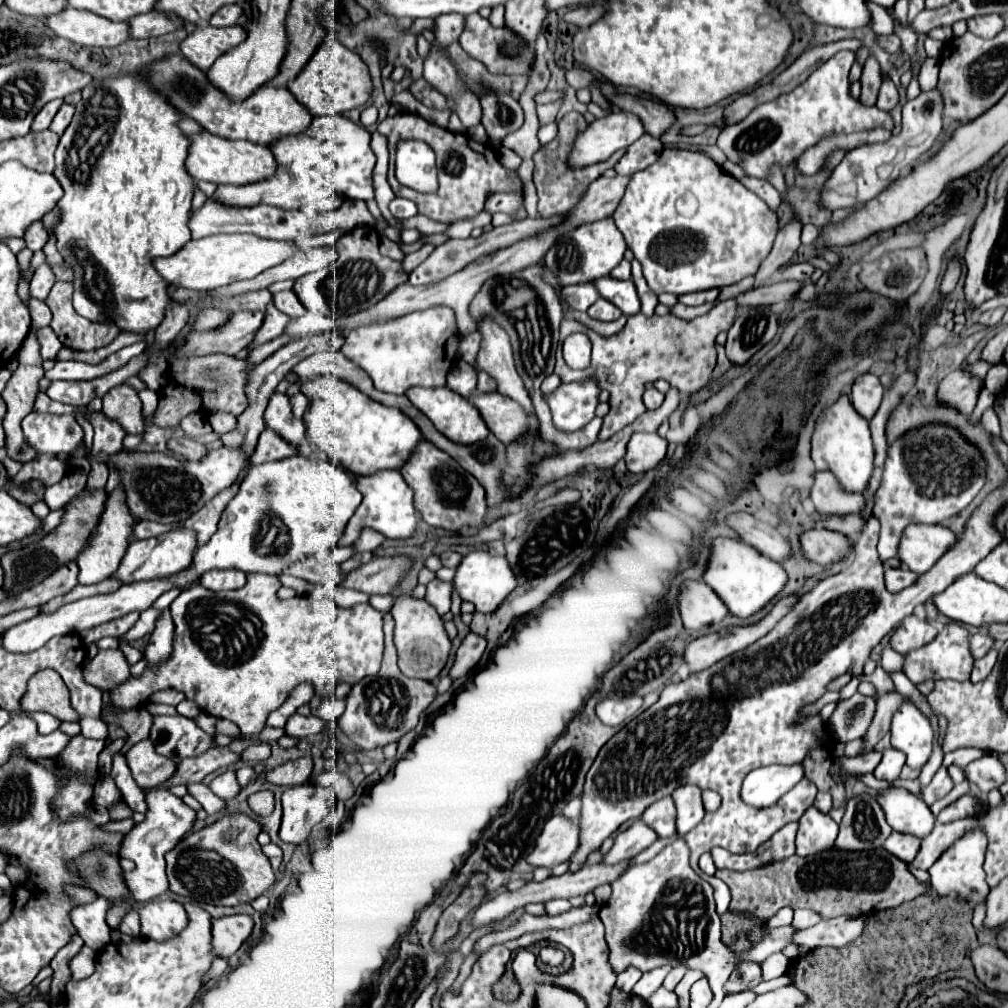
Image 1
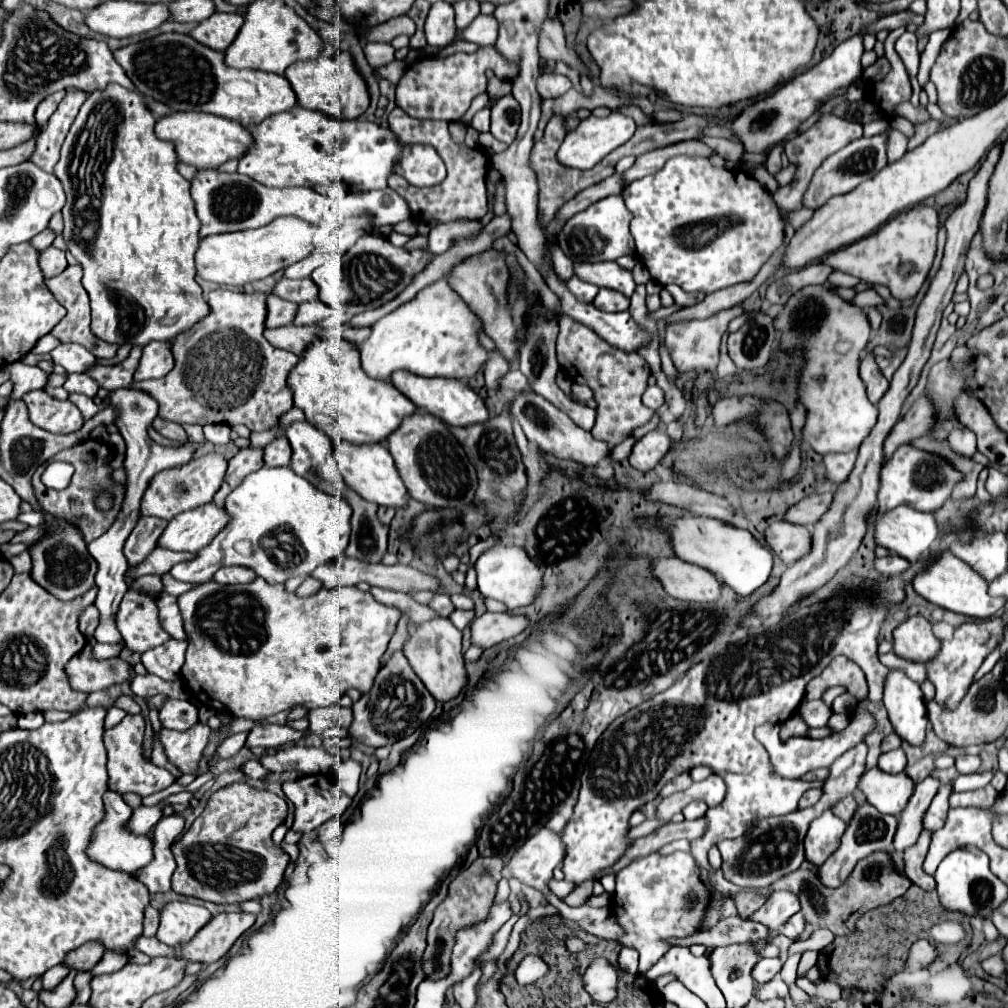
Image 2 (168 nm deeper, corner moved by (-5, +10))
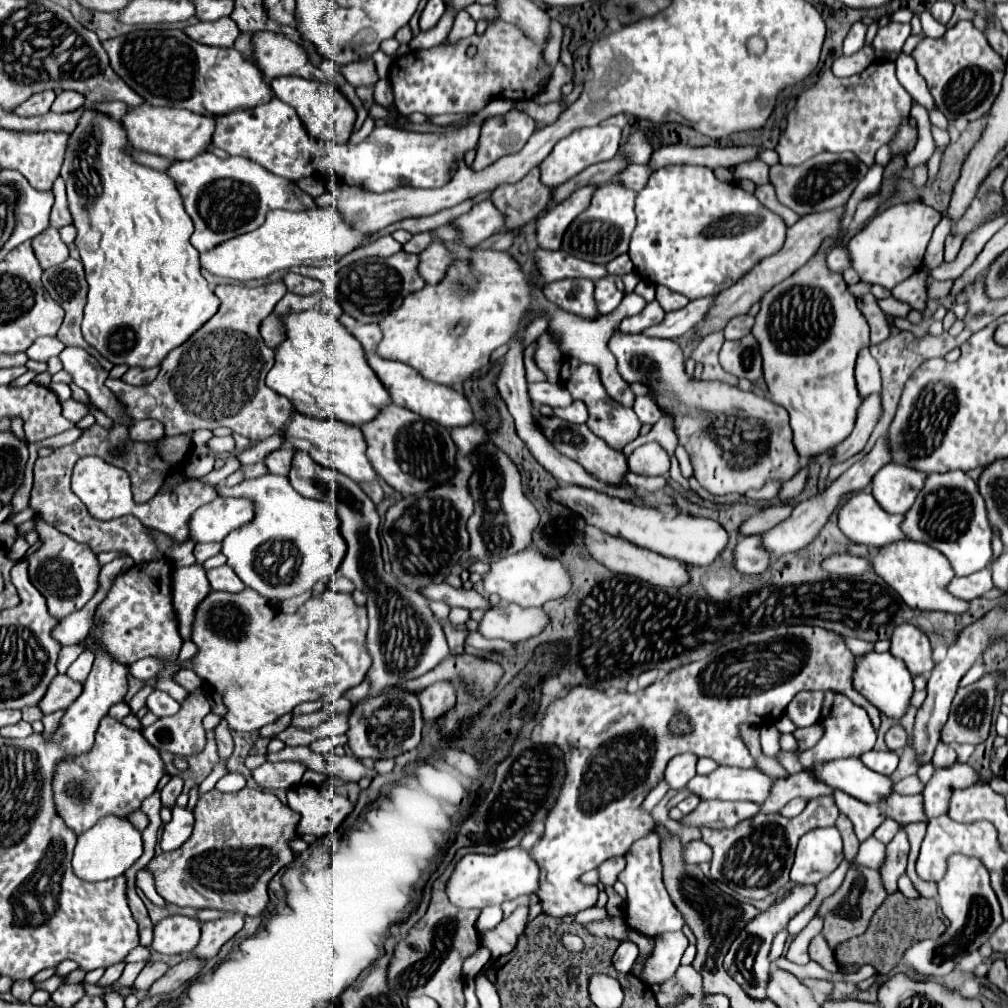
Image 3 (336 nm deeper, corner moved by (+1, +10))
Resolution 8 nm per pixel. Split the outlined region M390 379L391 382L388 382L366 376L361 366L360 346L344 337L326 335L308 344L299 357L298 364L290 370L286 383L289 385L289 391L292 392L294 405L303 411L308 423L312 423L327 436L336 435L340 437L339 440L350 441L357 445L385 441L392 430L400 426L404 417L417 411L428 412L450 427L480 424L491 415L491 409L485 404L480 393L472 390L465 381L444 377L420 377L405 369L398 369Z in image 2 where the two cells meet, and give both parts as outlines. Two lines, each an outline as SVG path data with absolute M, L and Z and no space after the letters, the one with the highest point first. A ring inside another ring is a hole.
M326 335L309 343L299 357L298 364L290 370L286 383L292 392L294 405L303 411L308 423L312 423L327 436L336 435L340 437L339 440L350 441L352 444L383 442L393 429L400 426L404 417L418 411L414 403L393 383L366 376L361 366L360 346L344 337Z
M398 369L390 377L391 383L410 399L418 411L428 412L447 423L450 427L469 427L489 419L491 409L485 404L478 391L472 390L467 382L444 377L420 377L405 369Z

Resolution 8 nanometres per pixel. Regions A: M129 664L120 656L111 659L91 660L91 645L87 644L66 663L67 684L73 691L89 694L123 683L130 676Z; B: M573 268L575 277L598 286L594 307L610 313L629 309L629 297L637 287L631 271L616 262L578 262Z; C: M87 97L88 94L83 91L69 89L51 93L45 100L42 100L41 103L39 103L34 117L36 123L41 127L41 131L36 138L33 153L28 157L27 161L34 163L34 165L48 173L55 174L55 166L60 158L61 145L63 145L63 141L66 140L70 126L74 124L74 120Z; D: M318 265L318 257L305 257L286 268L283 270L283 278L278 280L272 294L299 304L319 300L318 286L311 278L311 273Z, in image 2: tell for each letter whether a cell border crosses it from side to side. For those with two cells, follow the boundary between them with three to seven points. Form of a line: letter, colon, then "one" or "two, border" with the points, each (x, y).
A: one
B: two, border (599, 288), (613, 288), (628, 297)
C: two, border (64, 91), (57, 107), (46, 124), (41, 128)
D: two, border (310, 276), (296, 278), (283, 278)

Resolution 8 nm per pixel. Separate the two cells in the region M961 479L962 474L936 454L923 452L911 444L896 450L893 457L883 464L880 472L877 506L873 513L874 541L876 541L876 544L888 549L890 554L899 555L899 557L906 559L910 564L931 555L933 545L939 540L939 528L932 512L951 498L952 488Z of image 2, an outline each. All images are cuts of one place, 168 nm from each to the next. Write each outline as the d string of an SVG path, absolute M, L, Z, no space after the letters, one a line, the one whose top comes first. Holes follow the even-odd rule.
M905 445L894 452L880 472L876 509L891 511L899 505L909 505L917 511L933 512L951 498L952 488L962 474L936 454L926 453L913 445Z
M899 505L891 511L881 512L874 510L874 541L888 549L890 554L899 555L910 564L916 563L921 558L931 555L931 549L937 540L939 528L932 512L917 511L909 505Z

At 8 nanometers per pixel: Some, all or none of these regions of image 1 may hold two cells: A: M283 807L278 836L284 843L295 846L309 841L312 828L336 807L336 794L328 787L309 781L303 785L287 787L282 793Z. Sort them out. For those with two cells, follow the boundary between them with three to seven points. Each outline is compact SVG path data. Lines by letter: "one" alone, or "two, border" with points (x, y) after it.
A: one

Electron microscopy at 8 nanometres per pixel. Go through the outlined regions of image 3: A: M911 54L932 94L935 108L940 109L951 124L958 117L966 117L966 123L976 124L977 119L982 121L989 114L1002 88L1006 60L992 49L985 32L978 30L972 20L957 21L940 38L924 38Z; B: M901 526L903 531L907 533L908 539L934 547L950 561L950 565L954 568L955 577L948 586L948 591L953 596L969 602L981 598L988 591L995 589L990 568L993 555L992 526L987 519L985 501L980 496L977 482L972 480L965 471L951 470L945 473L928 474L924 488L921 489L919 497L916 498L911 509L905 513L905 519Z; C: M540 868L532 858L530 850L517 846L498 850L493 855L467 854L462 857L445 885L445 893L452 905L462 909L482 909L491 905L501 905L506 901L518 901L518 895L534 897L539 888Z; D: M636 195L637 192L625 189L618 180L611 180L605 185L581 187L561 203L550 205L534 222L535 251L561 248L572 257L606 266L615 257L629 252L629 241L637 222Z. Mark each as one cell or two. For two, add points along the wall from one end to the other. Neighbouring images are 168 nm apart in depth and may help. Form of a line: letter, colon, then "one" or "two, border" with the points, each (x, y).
A: one
B: two, border (989, 567), (981, 568), (964, 576), (955, 576)
C: one
D: two, border (597, 186), (589, 203), (569, 223), (563, 232), (560, 242), (561, 247)

